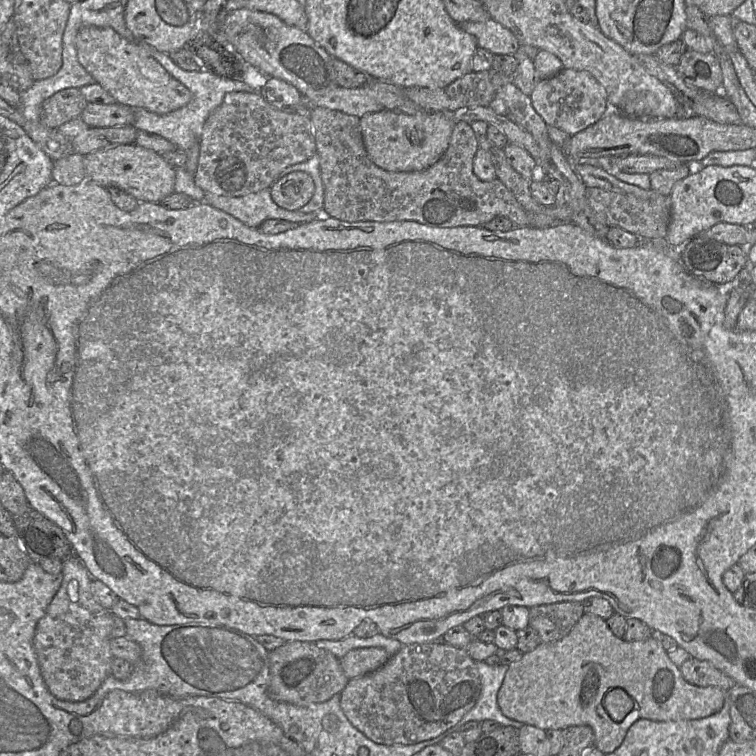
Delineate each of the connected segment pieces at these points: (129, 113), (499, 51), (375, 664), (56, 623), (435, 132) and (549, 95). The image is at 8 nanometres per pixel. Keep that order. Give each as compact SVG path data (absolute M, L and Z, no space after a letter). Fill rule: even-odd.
M88 103L80 118L89 126L97 128L125 126L133 124L134 113L131 107L113 103L109 105Z
M492 18L484 22L464 22L459 25L476 38L478 47L494 55L514 55L520 46L514 34Z
M379 647L356 648L346 653L340 666L348 679L372 673L383 666L391 656Z
M75 555L63 561L61 573L61 586L37 624L33 646L49 691L62 700L83 701L112 674L114 656L110 641L114 615L94 598L91 592L93 579Z
M387 109L360 118L364 146L371 161L389 172L419 172L434 165L447 150L454 126L452 114L420 112L408 115Z
M563 69L558 74L540 79L529 96L535 111L547 126L556 127L570 136L600 120L607 109L607 95L598 81L585 71Z

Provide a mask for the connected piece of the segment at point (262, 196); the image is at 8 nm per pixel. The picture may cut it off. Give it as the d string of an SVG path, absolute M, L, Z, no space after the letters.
M263 189L241 197L205 194L204 198L207 204L226 212L252 228L259 228L269 219L304 223L323 216L322 212L299 213L281 208L273 201L270 189Z

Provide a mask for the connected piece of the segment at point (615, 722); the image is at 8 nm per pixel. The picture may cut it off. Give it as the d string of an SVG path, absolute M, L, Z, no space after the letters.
M583 614L571 631L562 639L541 643L534 650L524 653L520 660L509 665L503 683L497 694L497 703L501 712L509 719L516 720L524 725L531 725L546 730L564 730L570 726L589 726L594 732L594 746L604 754L614 752L623 742L630 726L639 719L653 721L693 720L701 719L718 713L725 702L725 691L719 687L701 687L689 683L682 675L680 668L668 657L668 652L660 642L652 637L646 640L626 641L616 637L609 629L606 620L593 614Z

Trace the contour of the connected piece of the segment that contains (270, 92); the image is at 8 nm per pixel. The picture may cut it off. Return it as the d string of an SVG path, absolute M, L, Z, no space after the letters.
M273 77L268 79L259 92L271 106L284 112L296 112L306 103L293 85Z

